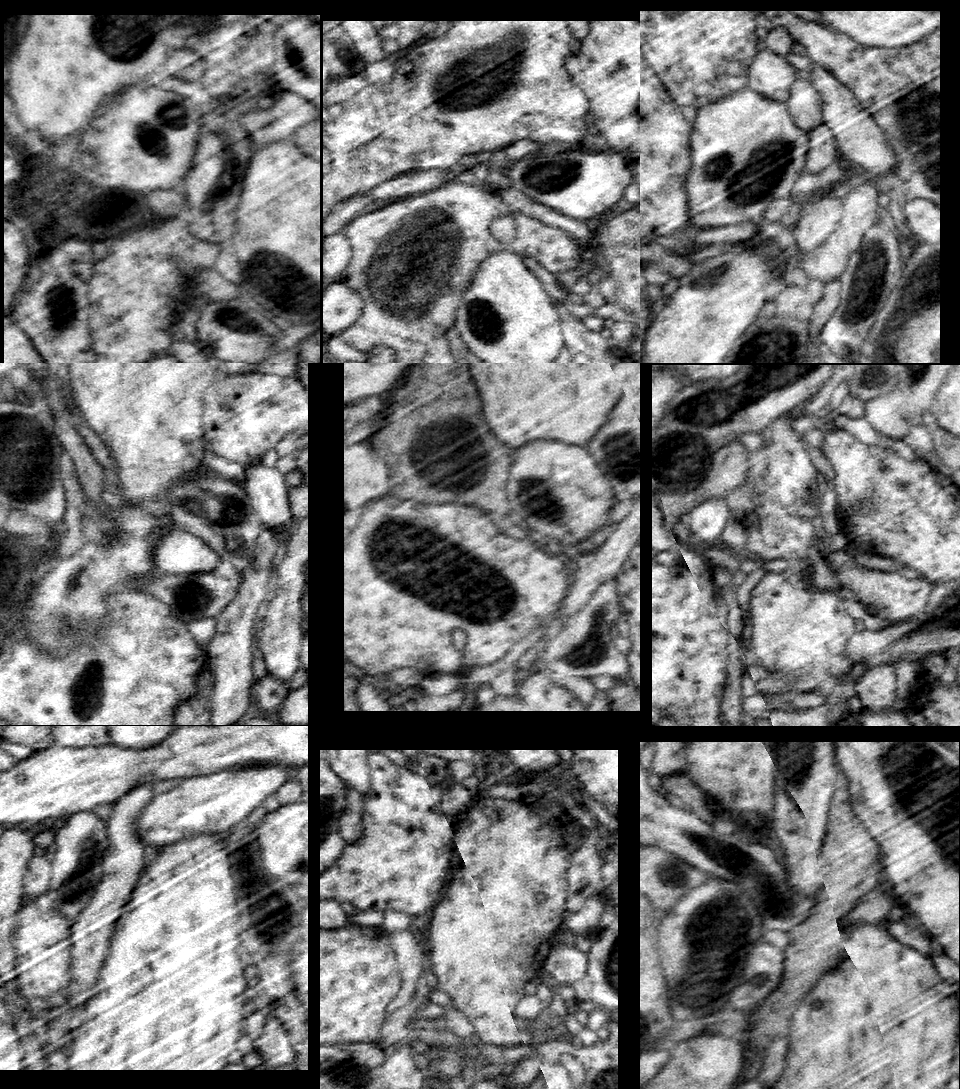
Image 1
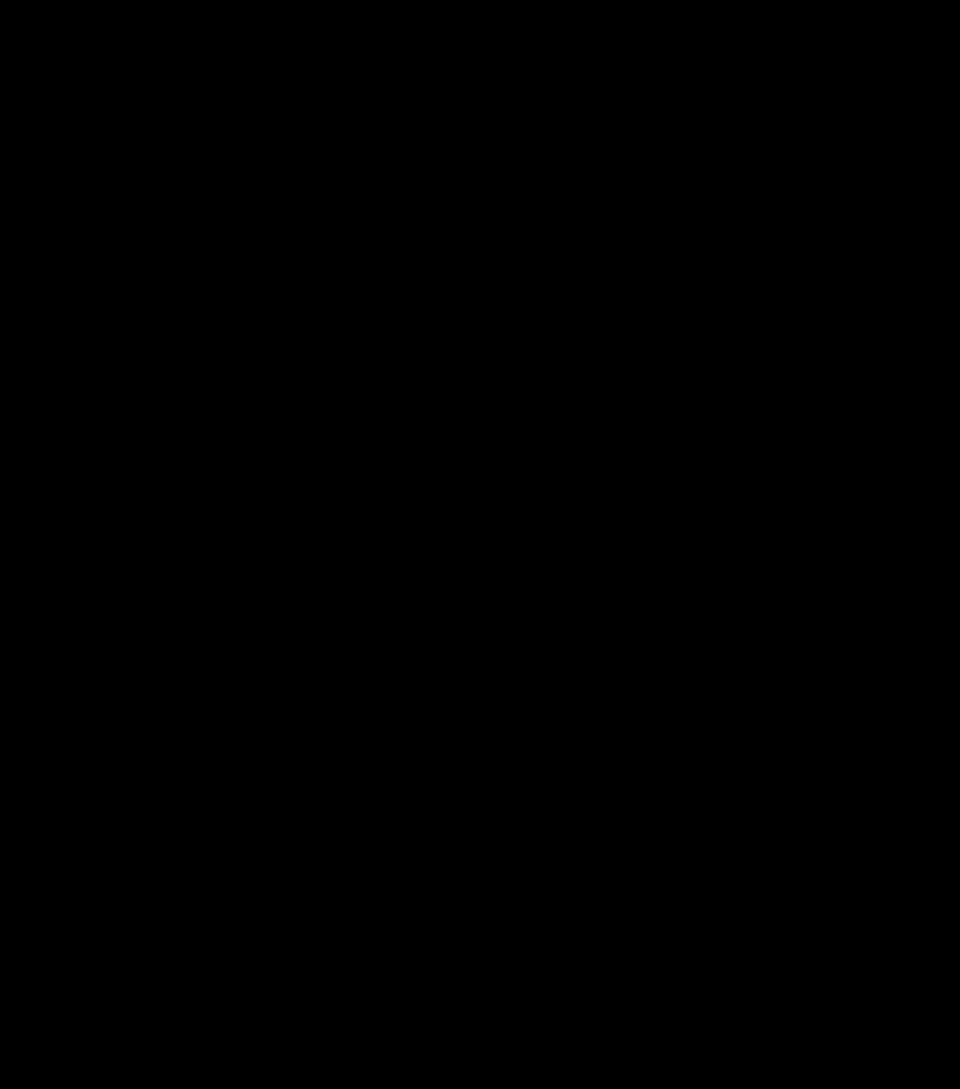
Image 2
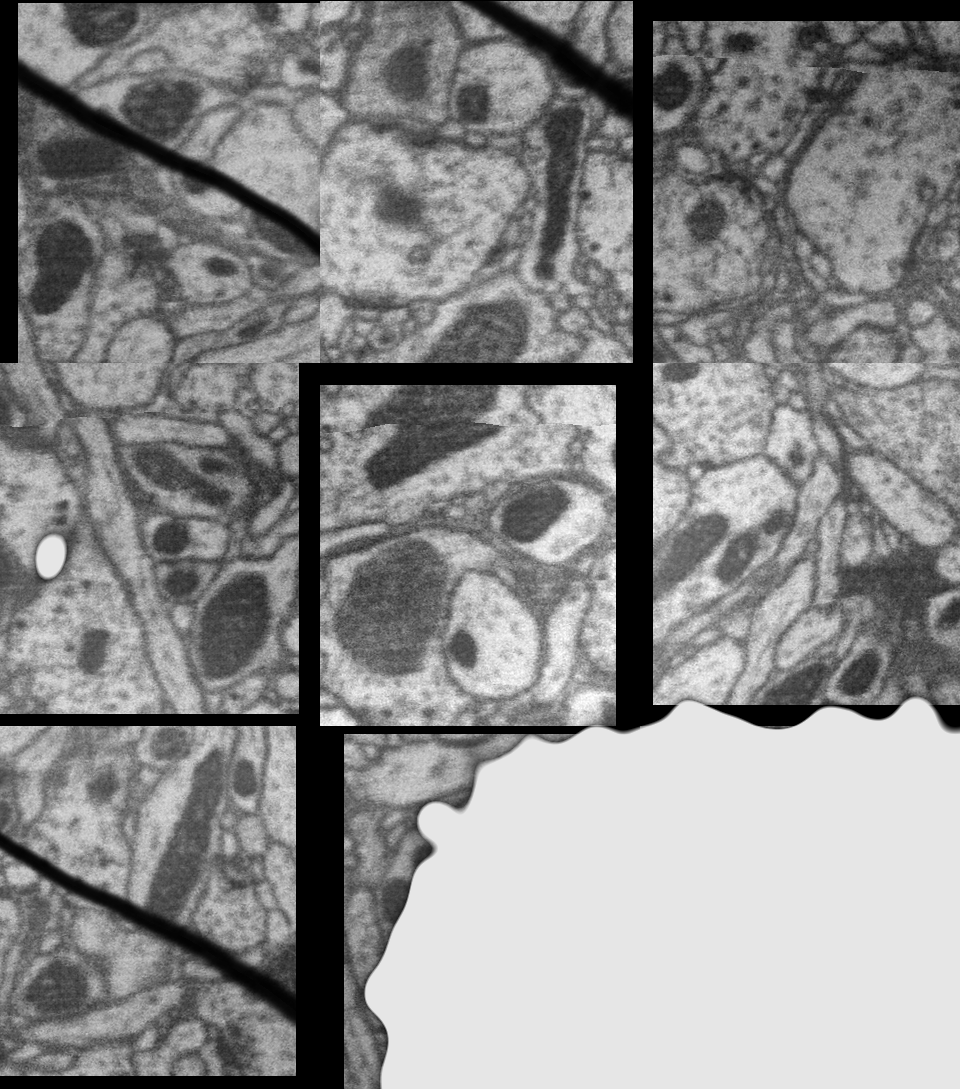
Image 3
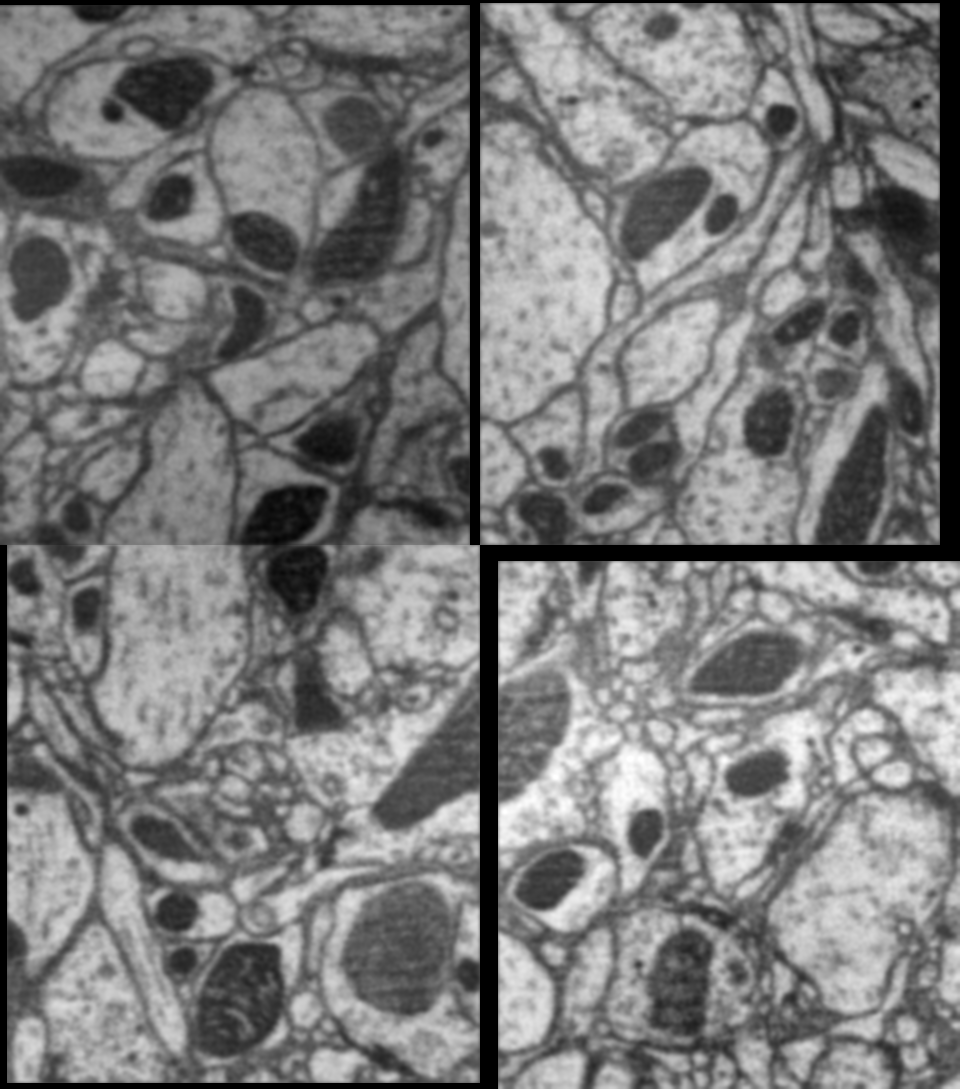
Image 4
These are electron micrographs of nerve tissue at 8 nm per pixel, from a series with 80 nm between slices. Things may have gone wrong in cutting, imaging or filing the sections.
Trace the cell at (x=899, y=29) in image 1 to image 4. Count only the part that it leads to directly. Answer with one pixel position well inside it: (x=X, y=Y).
(x=841, y=24)

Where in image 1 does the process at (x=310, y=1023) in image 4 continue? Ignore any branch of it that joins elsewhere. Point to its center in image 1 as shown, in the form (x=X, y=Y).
(x=339, y=308)

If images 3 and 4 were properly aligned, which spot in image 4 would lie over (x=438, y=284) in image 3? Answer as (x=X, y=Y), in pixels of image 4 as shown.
(x=462, y=651)

